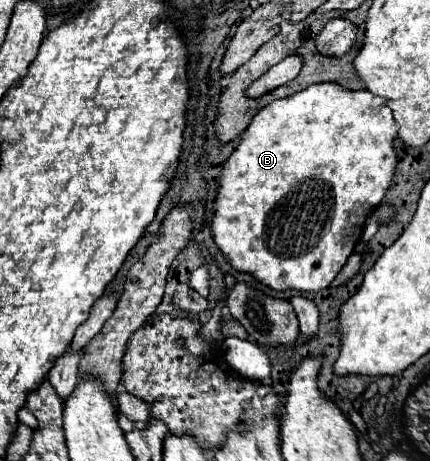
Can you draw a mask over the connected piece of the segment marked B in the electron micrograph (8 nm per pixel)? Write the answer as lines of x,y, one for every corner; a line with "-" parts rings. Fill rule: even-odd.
317,83
309,85
309,89
303,89
295,95
275,99
267,107
263,107
247,127
247,131
241,135
239,147
233,151
233,155
225,161
225,167
221,171
219,179
219,195
215,201
215,217
211,223
211,231
215,237
217,247
229,257
231,265
237,271
247,271
251,273
257,281
263,285
275,289
275,291
285,291
285,289
297,289
297,291
321,291
331,285
335,275
341,271
345,265
347,257
353,253
357,241
361,239
363,225
375,211
375,207
383,201
393,175
395,167
399,163
393,141
397,137
397,123
393,121
391,109
385,105
383,97
375,97
371,91
349,91
337,83

